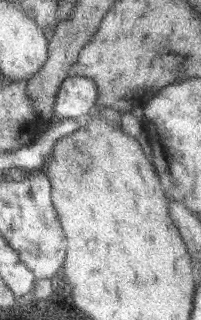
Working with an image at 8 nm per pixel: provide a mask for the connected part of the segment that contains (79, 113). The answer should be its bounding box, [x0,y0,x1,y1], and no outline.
[53,76,98,119]

